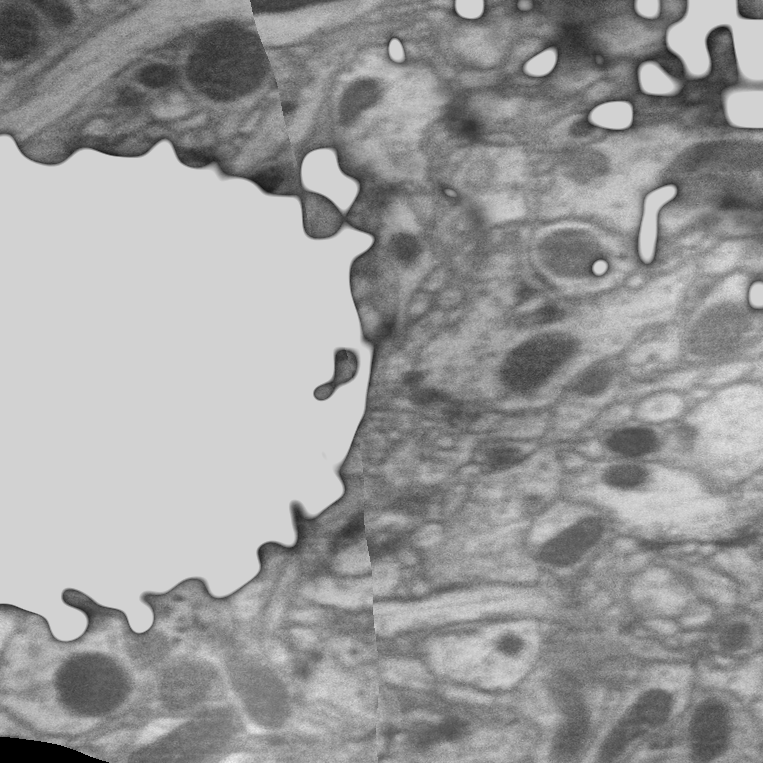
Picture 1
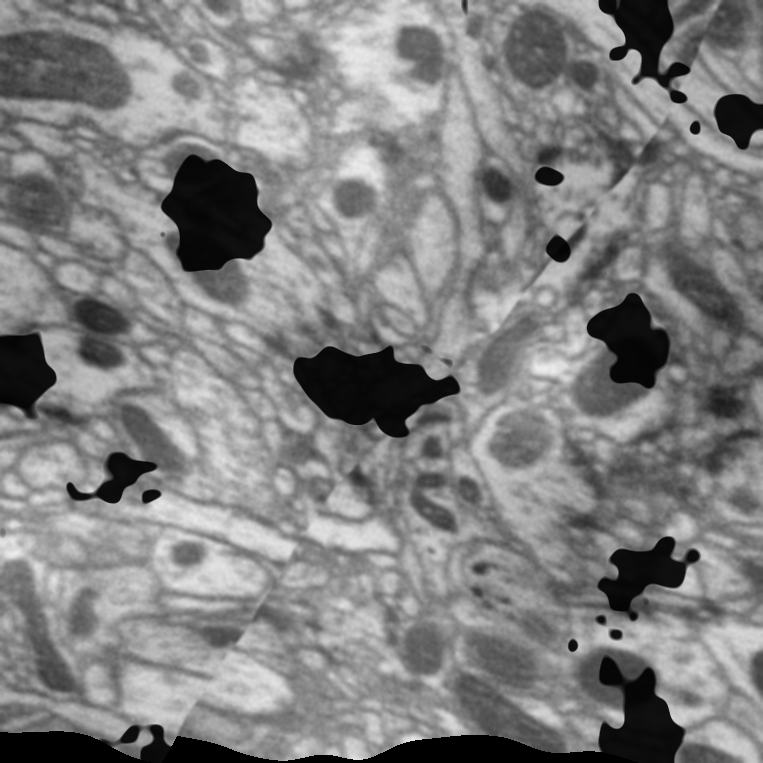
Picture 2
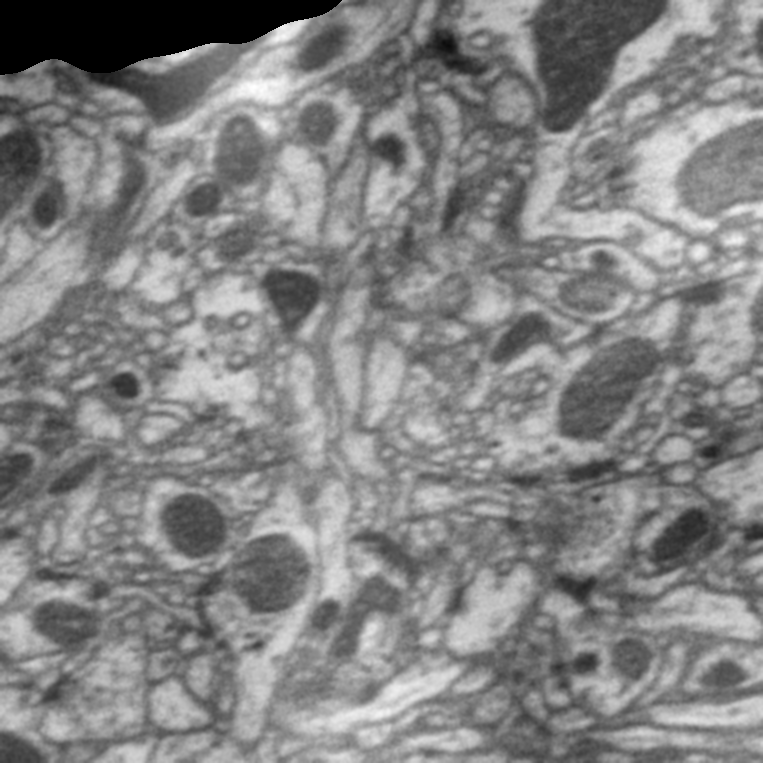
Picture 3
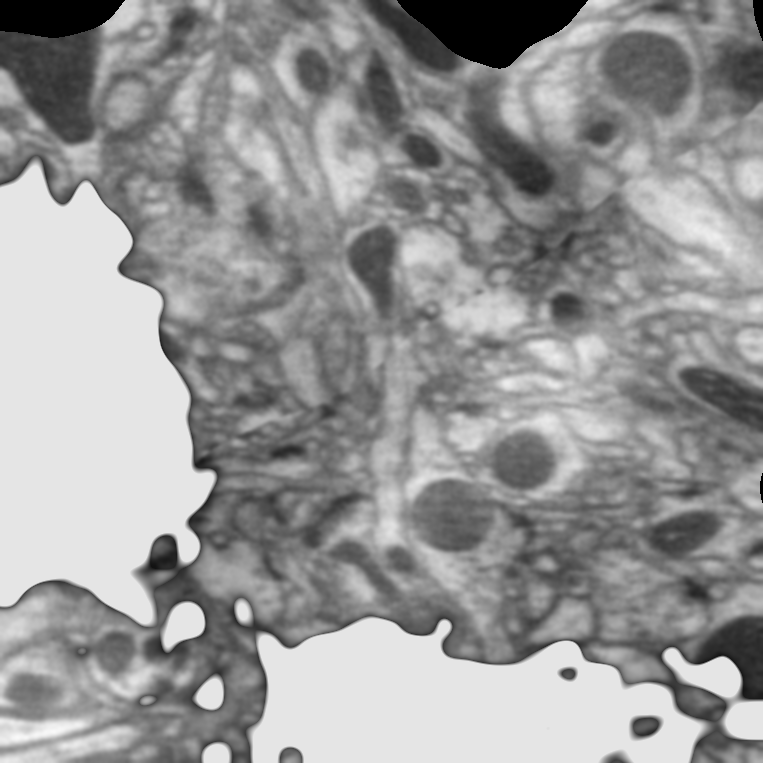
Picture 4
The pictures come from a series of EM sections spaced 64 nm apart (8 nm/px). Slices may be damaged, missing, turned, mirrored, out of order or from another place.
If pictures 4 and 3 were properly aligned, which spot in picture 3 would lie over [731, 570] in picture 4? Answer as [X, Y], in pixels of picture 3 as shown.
[18, 674]

